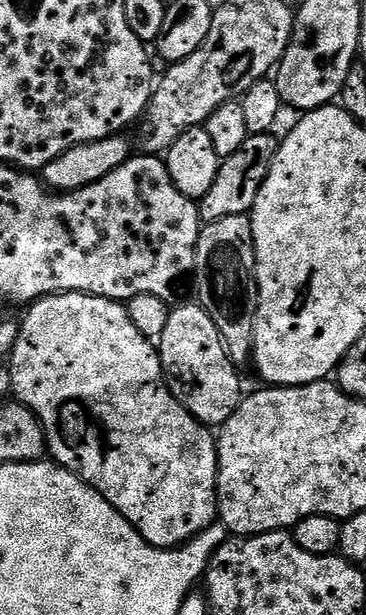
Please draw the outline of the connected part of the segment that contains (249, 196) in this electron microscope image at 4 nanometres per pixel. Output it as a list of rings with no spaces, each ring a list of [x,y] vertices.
[[[269,133],[249,135],[246,142],[234,150],[234,154],[223,157],[218,178],[214,178],[214,186],[210,186],[210,191],[198,201],[201,221],[211,222],[251,213],[258,198],[258,190],[262,190],[262,182],[266,182],[266,174],[270,174],[270,166],[276,157],[278,140],[274,137]]]

